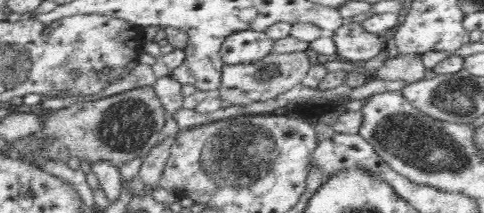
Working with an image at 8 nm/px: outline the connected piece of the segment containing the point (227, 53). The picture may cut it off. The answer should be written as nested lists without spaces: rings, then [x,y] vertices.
[[[237,31],[224,40],[219,54],[224,64],[254,64],[272,53],[274,42],[263,31]]]

